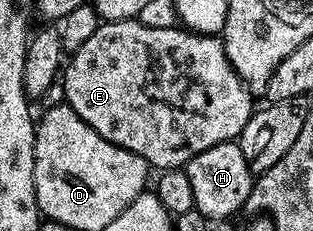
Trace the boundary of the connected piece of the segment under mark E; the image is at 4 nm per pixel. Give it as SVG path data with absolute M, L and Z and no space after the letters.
M140 20L126 22L101 21L97 25L94 36L90 36L90 40L86 40L86 44L82 44L82 48L71 51L70 57L63 67L63 101L74 112L78 112L80 119L86 124L90 124L90 128L94 128L94 132L98 132L98 136L102 136L110 144L120 146L123 150L129 150L138 156L142 156L148 161L149 167L156 169L157 166L157 171L178 170L187 167L189 160L194 156L198 156L198 152L206 152L206 148L214 148L214 144L239 139L246 122L250 120L254 113L254 105L252 106L254 96L248 91L248 87L244 85L244 82L238 76L238 72L234 72L234 68L226 56L224 43L217 35L193 34L187 28L175 30L172 26L143 26L142 23L143 21Z

